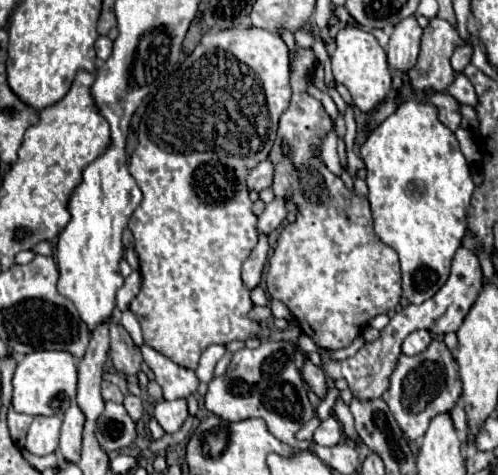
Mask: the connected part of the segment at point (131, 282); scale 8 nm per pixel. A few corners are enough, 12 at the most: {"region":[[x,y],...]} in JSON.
{"region":[[133,270],[117,292],[117,308],[127,310],[139,294],[141,274]]}

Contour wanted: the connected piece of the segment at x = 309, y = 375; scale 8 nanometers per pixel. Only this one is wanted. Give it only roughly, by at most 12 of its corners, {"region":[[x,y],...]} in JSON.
{"region":[[305,358],[303,378],[317,398],[327,394],[325,372]]}

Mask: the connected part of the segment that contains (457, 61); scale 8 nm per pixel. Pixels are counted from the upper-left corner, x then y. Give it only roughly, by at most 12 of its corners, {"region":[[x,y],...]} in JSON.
{"region":[[463,44],[453,52],[451,66],[461,72],[473,56],[471,44]]}

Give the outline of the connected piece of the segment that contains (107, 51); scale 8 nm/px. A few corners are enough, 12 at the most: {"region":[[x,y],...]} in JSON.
{"region":[[99,36],[95,50],[99,60],[111,56],[113,42],[107,36]]}

